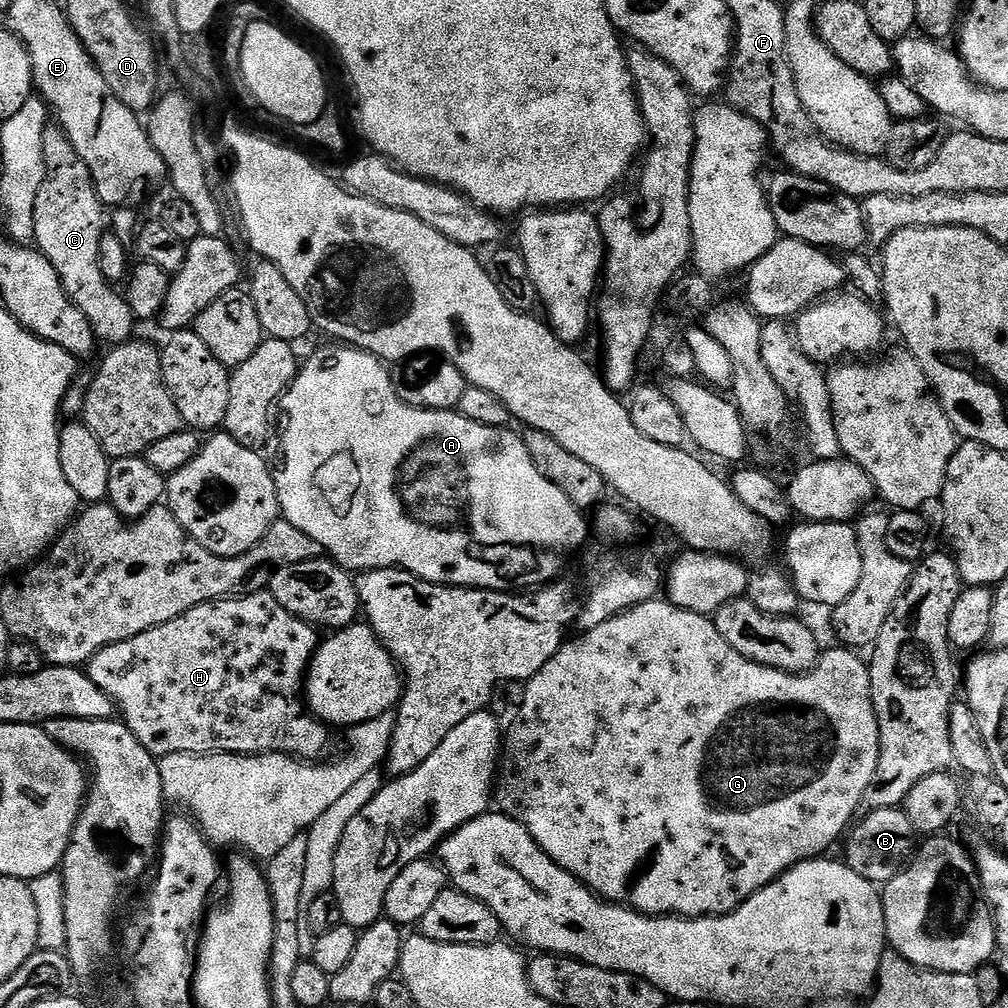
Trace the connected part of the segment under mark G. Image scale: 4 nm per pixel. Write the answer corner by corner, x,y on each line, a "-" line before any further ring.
657,598
635,604
633,608
628,608
622,614
602,622
602,626
594,626
594,630
569,639
558,650
558,654
554,654
554,658
550,658
550,662
546,662
546,666
542,666
542,670
538,670
538,674
534,674
531,680
523,685
524,701
520,704
520,713
517,714
516,721
509,728
507,725
506,735
502,740
502,759
498,764
498,783
494,788
495,803
504,815
514,818
519,824
525,824
529,834
534,838
534,842
538,842
538,846
542,846
542,850
548,857
554,862
558,862
558,866
562,866
562,870
574,874
574,878
578,878
581,884
585,884
602,900
622,904
624,907
642,912
646,916
670,916
673,914
689,918
724,916
739,908
742,902
749,900
754,893
765,888
770,882
774,882
781,874
788,872
795,864
799,864
801,860
815,860
823,857
827,853
824,851
840,835
841,839
849,831
854,817
860,812
862,794
866,794
866,786
870,786
870,781
874,778
874,770
878,770
880,739
878,738
878,718
874,714
868,665
863,659
860,661
856,657
859,655
855,651
844,646
835,647
829,652
827,649
821,655
815,668
811,668
809,672
803,674
783,672
782,670
774,670
770,666
762,666
758,662
747,660
742,654
738,654
738,650
734,650
734,646
730,646
730,642
726,642
726,638
722,638
722,634
718,634
715,619
674,606
667,598

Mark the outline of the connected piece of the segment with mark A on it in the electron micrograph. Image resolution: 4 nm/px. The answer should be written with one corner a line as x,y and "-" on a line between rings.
328,342
325,348
318,349
308,361
306,359
303,361
300,371
292,379
292,384
289,386
288,391
280,397
278,405
279,411
281,413
284,411
284,429
280,432
280,465
275,465
274,475
276,477
276,493
278,493
278,502
280,503
283,519
289,520
294,526
298,526
298,530
302,530
302,534
310,534
310,538
314,538
314,542
318,542
318,546
322,546
325,553
334,558
341,568
351,570
356,574
368,572
371,568
395,568
399,566
405,572
414,574
423,580
429,580
432,584
450,584
453,588
491,588
493,590
512,590
517,586
524,590
532,590
537,586
543,586
555,581
565,571
565,569
563,570
564,559
575,548
581,547
580,549
583,549
585,547
585,545
583,546
584,539
588,536
588,524
584,521
585,513
576,508
574,502
570,502
570,498
566,498
566,494
562,494
562,490
558,490
558,486
554,486
554,482
550,482
546,478
542,478
542,474
538,474
538,466
534,466
530,454
526,454
526,446
519,435
515,436
512,430
508,428
482,426
478,422
466,418
459,410
430,410
429,408
410,406
406,402
402,402
402,398
396,393
394,380
388,377
388,372
384,368
387,368
385,361
379,360
376,356
371,356
363,348
354,348
343,342

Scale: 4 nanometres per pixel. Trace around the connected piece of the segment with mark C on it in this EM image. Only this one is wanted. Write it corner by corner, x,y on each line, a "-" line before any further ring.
49,126
45,130
42,146
44,147
46,174
42,186
38,189
38,198
34,198
35,247
48,259
50,266
54,266
54,270
58,270
60,281
70,302
74,302
74,306
78,306
78,310
82,310
82,314
86,314
86,322
90,322
92,333
95,334
97,341
101,345
108,344
107,346
127,344
129,340
133,339
135,332
132,331
138,327
137,318
130,310
127,299
121,293
119,296
116,293
117,289
109,284
106,278
102,278
102,270
98,266
98,242
102,242
106,231
106,205
98,198
86,162
82,162
82,158
78,158
74,146
60,127

